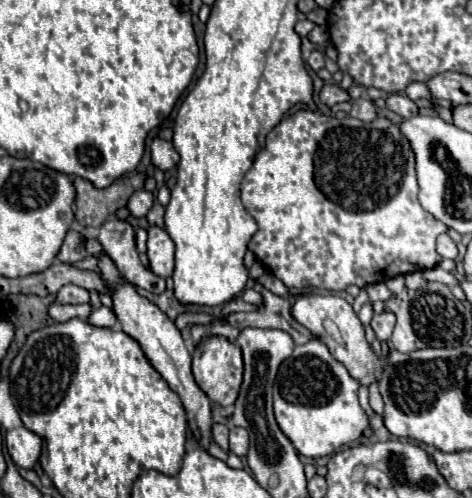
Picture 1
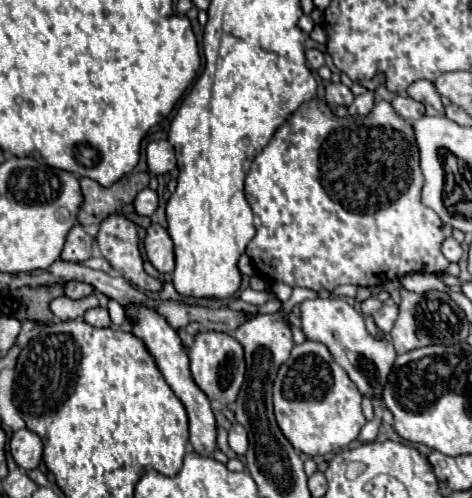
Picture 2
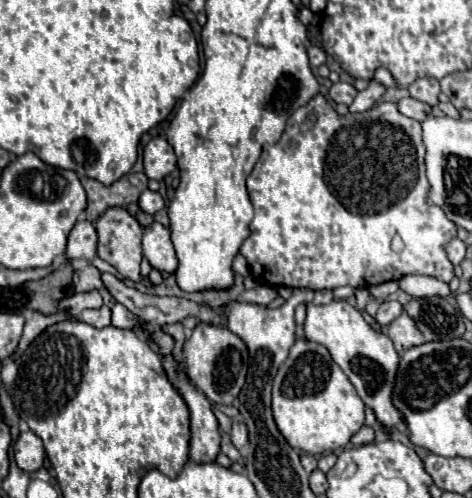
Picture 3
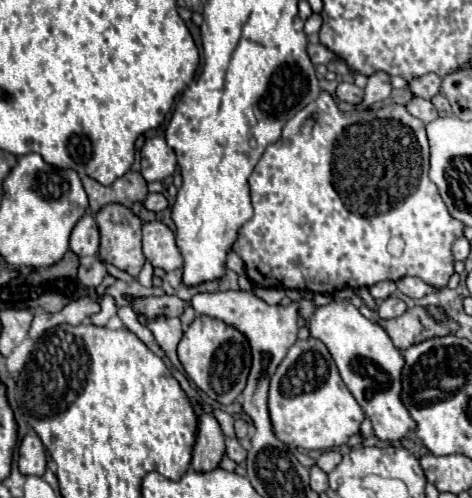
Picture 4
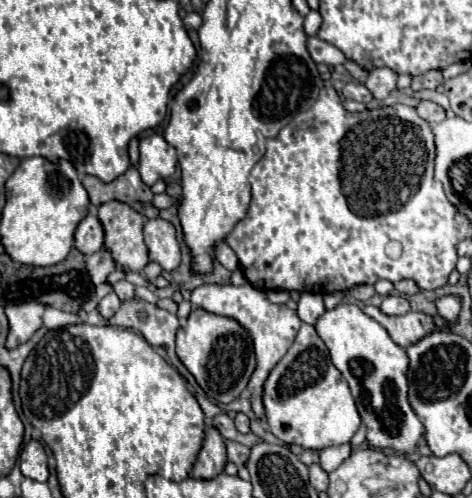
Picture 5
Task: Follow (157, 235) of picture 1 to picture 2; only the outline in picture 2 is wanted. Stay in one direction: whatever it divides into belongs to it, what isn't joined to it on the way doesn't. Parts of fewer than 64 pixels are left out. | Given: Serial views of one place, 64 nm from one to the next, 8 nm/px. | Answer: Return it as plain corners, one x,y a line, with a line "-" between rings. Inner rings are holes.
150,224
146,232
148,234
144,238
144,248
146,248
146,256
150,264
162,274
172,274
174,272
174,248
172,248
168,230
162,228
160,224

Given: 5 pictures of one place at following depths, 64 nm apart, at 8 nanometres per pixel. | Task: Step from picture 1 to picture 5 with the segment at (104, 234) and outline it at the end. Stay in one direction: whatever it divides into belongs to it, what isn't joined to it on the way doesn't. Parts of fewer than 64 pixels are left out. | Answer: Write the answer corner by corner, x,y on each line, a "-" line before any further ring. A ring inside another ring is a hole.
110,200
100,204
98,218
104,226
104,246
112,252
118,266
140,272
148,264
148,248
144,244
144,216
124,202

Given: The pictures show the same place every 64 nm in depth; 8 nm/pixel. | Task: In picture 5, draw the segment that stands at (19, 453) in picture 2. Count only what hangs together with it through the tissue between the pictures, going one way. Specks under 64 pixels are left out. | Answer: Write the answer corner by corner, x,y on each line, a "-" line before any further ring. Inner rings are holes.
32,440
30,444
24,446
20,454
20,470
30,480
36,480
36,482
48,480
50,472
48,472
48,462
46,462
46,452
38,440

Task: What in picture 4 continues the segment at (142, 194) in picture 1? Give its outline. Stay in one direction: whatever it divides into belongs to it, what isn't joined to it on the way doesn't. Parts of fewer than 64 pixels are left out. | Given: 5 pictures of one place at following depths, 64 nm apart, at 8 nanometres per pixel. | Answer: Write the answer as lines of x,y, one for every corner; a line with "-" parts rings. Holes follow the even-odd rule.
148,194
144,206
148,210
152,210
152,212
160,212
160,210
164,210
168,206
168,200
164,198
164,194

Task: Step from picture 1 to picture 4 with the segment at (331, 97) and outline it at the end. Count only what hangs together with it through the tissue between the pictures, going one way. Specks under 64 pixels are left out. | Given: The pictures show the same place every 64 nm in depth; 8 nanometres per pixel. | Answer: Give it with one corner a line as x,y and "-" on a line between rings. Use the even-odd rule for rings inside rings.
338,84
336,96
340,100
352,102
352,104
360,104
364,100
364,88
358,88
356,84

